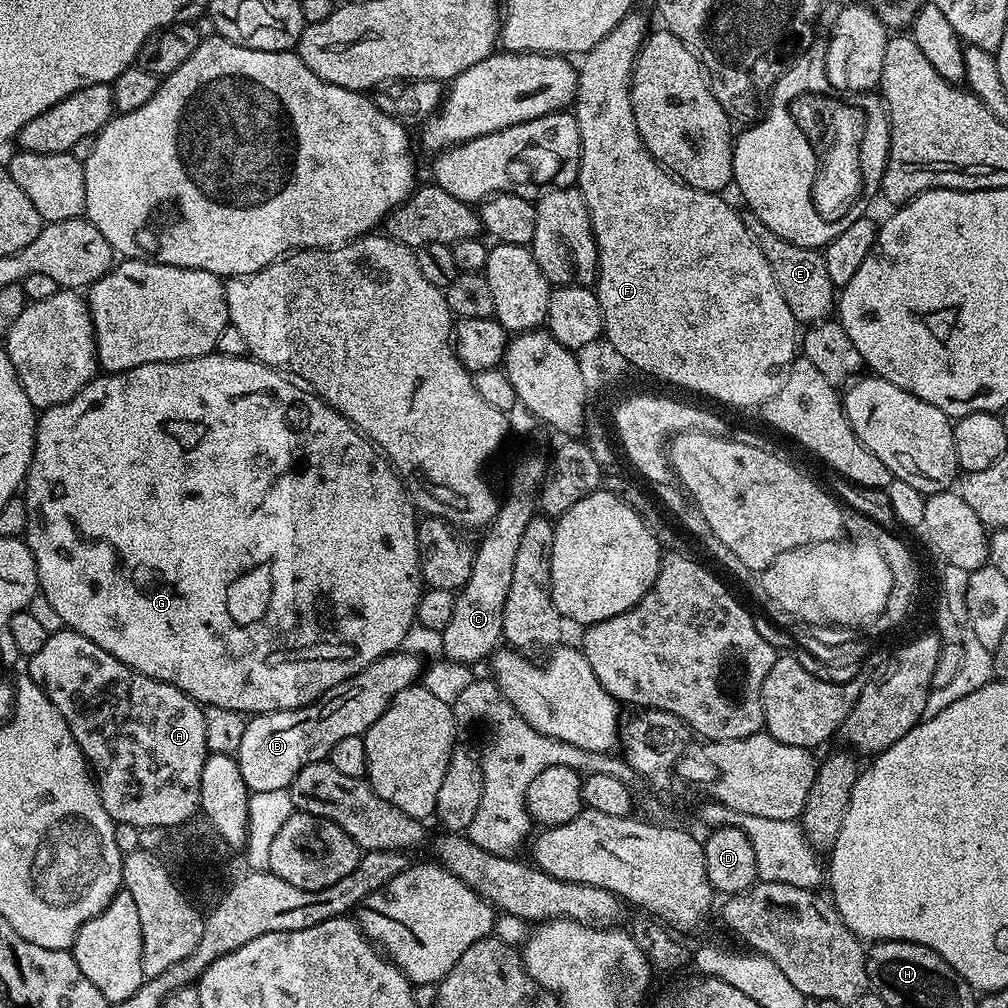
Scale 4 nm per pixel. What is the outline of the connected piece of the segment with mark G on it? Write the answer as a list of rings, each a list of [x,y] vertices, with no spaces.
[[[213,354],[199,356],[189,360],[167,360],[166,362],[150,362],[146,366],[134,366],[125,372],[109,372],[97,375],[84,389],[70,402],[62,402],[53,408],[43,409],[36,421],[36,441],[34,454],[28,467],[28,475],[24,478],[22,495],[28,511],[28,531],[26,539],[30,550],[34,554],[34,562],[38,570],[39,591],[48,599],[50,606],[54,606],[62,617],[64,628],[73,632],[81,632],[90,642],[102,646],[107,654],[114,654],[118,662],[134,672],[141,672],[155,680],[166,682],[178,690],[182,690],[189,698],[201,706],[218,706],[225,710],[241,714],[259,714],[261,712],[285,712],[291,708],[305,708],[324,696],[334,686],[354,678],[366,666],[378,662],[382,657],[389,656],[397,651],[400,644],[408,636],[408,631],[416,624],[416,611],[420,601],[420,593],[425,591],[426,585],[420,575],[420,551],[418,550],[418,509],[412,502],[399,472],[388,463],[379,448],[352,424],[338,410],[334,410],[321,400],[315,392],[299,383],[293,382],[285,373],[267,368],[259,360],[248,356],[230,358]]]

